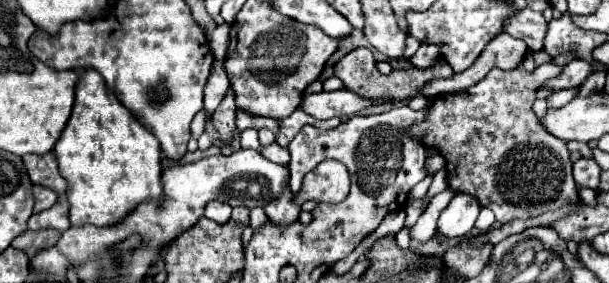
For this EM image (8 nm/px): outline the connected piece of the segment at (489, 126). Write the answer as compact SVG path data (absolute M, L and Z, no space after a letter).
M538 65L534 71L526 71L522 67L516 67L516 69L510 69L510 71L502 71L502 69L492 69L488 73L486 79L482 79L476 87L470 87L466 91L460 91L460 93L446 93L446 95L440 95L434 103L432 103L432 109L426 117L424 123L418 123L414 129L410 129L410 133L414 133L416 137L422 137L422 141L426 145L436 145L440 155L446 159L446 171L448 171L448 185L452 191L456 193L470 193L478 199L478 203L482 207L490 207L496 215L496 221L498 223L508 223L512 219L526 219L528 211L550 211L550 209L560 209L562 205L566 205L568 201L576 203L578 201L578 189L576 189L576 183L572 179L572 163L570 163L570 153L564 145L564 141L558 141L558 137L550 135L542 125L538 125L538 119L532 111L532 105L534 105L534 95L536 95L536 89L534 85L542 85L542 81L550 79L550 77L556 77L558 75L558 65Z

